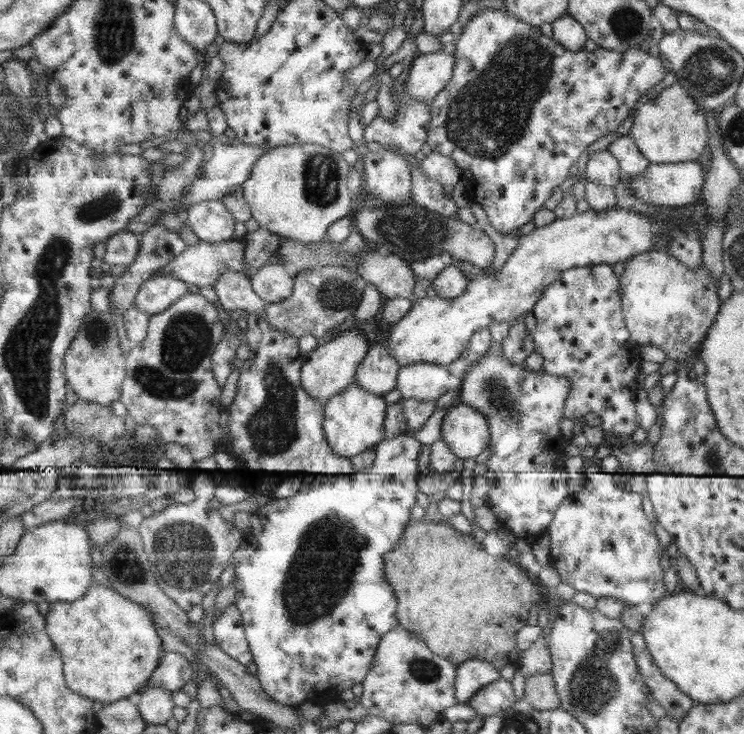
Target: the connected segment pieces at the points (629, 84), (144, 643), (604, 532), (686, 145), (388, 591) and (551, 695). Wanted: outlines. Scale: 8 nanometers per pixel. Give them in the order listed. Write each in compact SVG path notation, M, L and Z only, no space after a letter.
M486 8L465 24L462 34L454 41L453 53L457 58L453 78L431 104L433 128L429 132L428 145L435 152L456 160L461 173L464 174L462 181L468 186L472 199L482 207L491 226L503 235L509 235L511 232L515 232L519 226L523 226L525 222L529 222L533 212L549 198L551 190L555 186L559 186L563 182L563 178L569 174L569 166L575 165L579 154L602 136L614 132L627 117L629 109L635 105L637 99L650 87L658 84L666 73L666 65L650 45L629 47L623 52L610 51L599 46L591 52L584 49L569 52L559 42L539 36L533 30L532 25L525 24L524 21L517 20L516 16L497 8Z
M93 584L87 595L76 602L50 603L48 618L49 636L57 645L57 651L64 658L64 673L68 687L81 696L87 696L95 702L111 704L118 700L134 697L137 698L147 686L154 670L159 667L162 657L163 640L157 634L154 617L147 614L147 610L127 598L124 598L116 589L106 585Z
M611 473L584 474L581 489L561 501L546 534L549 537L549 564L557 571L559 581L572 586L576 592L585 592L595 599L611 597L628 607L653 604L663 597L665 586L659 566L662 549L654 535L652 523L641 509L641 494L620 490Z
M673 83L650 97L634 112L628 137L649 163L696 161L707 146L707 124L703 108L691 99L682 86Z
M356 471L345 475L317 475L311 483L309 490L299 490L293 498L281 498L267 506L261 506L257 512L250 514L251 527L244 532L244 542L240 544L234 556L236 602L244 618L245 631L248 635L249 645L255 658L258 677L266 693L277 702L292 707L310 701L316 706L324 706L338 698L341 692L353 688L355 684L362 684L368 672L375 663L377 650L381 640L389 632L398 628L400 618L397 617L397 598L393 586L385 578L385 559L387 552L395 551L411 519L411 508L417 502L420 474L394 474L383 476L371 471Z
M549 672L532 674L524 680L524 696L537 710L557 708L559 697L554 689L554 682Z

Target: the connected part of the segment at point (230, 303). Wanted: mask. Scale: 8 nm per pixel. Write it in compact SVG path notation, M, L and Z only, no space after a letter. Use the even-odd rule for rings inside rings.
M226 270L213 286L218 301L226 310L245 310L265 315L266 300L259 296L247 274Z

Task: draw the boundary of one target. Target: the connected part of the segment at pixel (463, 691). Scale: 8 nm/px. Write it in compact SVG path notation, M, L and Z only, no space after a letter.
M467 660L457 669L456 695L458 702L469 704L470 700L483 687L495 683L501 676L499 669L488 661Z

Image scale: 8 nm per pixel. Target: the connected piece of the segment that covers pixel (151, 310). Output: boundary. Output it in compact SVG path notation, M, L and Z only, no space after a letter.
M155 275L141 285L136 307L149 315L165 312L188 293L187 285L175 275Z

